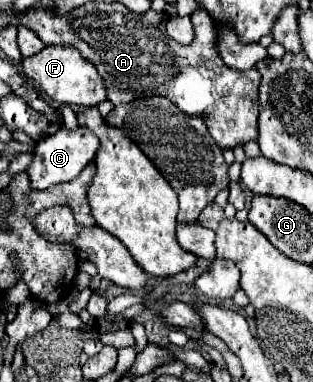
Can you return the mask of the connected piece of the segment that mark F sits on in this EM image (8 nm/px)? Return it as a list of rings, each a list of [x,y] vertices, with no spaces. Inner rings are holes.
[[[45,46],[41,52],[23,58],[21,62],[23,74],[39,86],[51,100],[67,106],[83,106],[91,108],[105,100],[105,84],[97,74],[95,66],[81,58],[81,54],[71,46]]]

